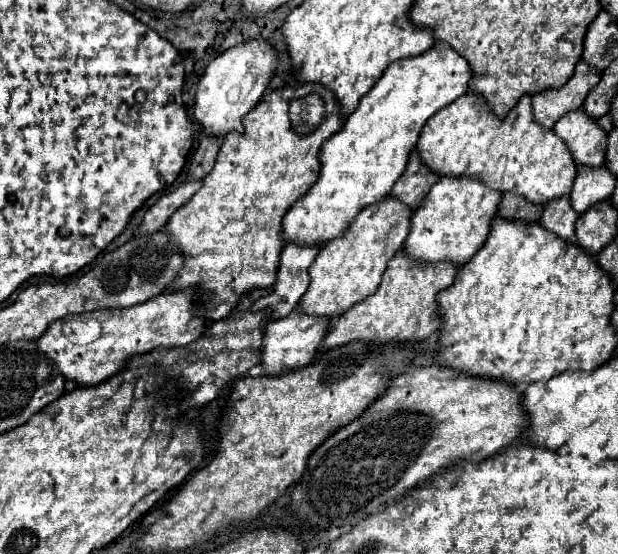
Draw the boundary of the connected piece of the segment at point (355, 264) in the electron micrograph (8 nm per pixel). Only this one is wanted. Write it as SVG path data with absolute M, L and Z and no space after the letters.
M391 196L361 210L351 222L351 230L347 230L345 236L327 242L311 264L311 284L299 302L301 312L333 320L357 302L371 296L381 282L387 262L403 248L411 226L411 214L411 208L403 206L403 202Z

